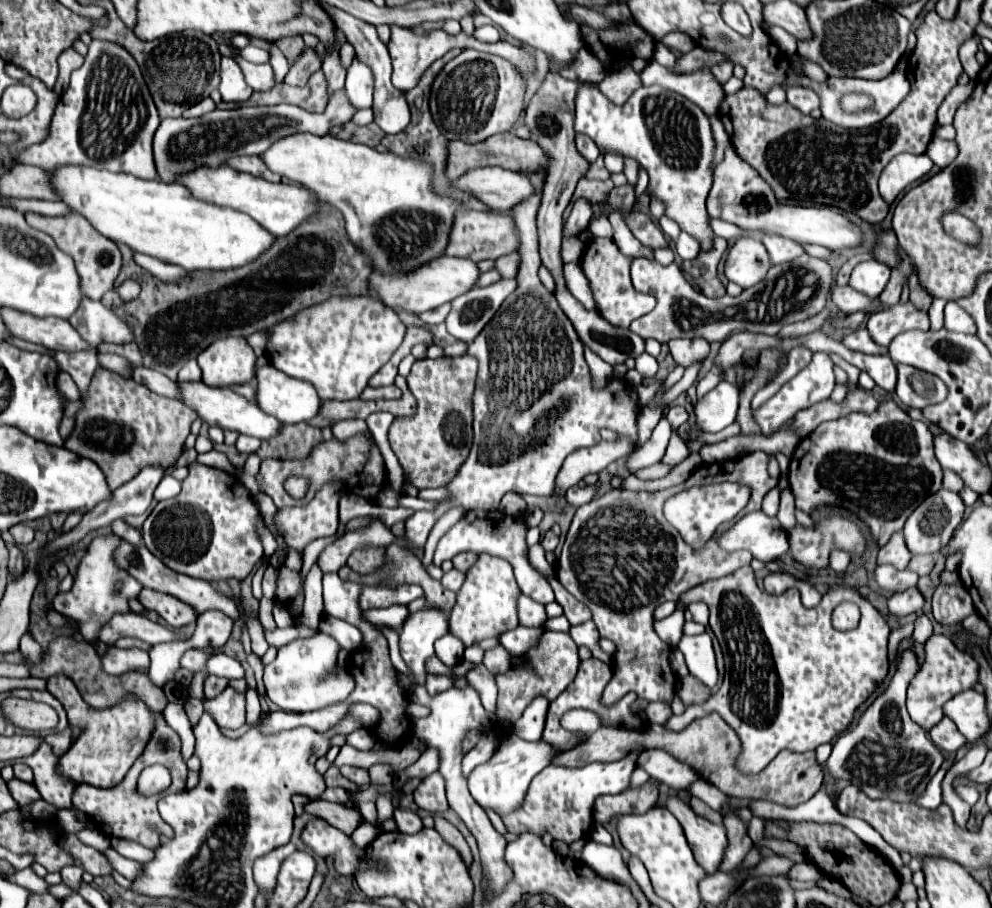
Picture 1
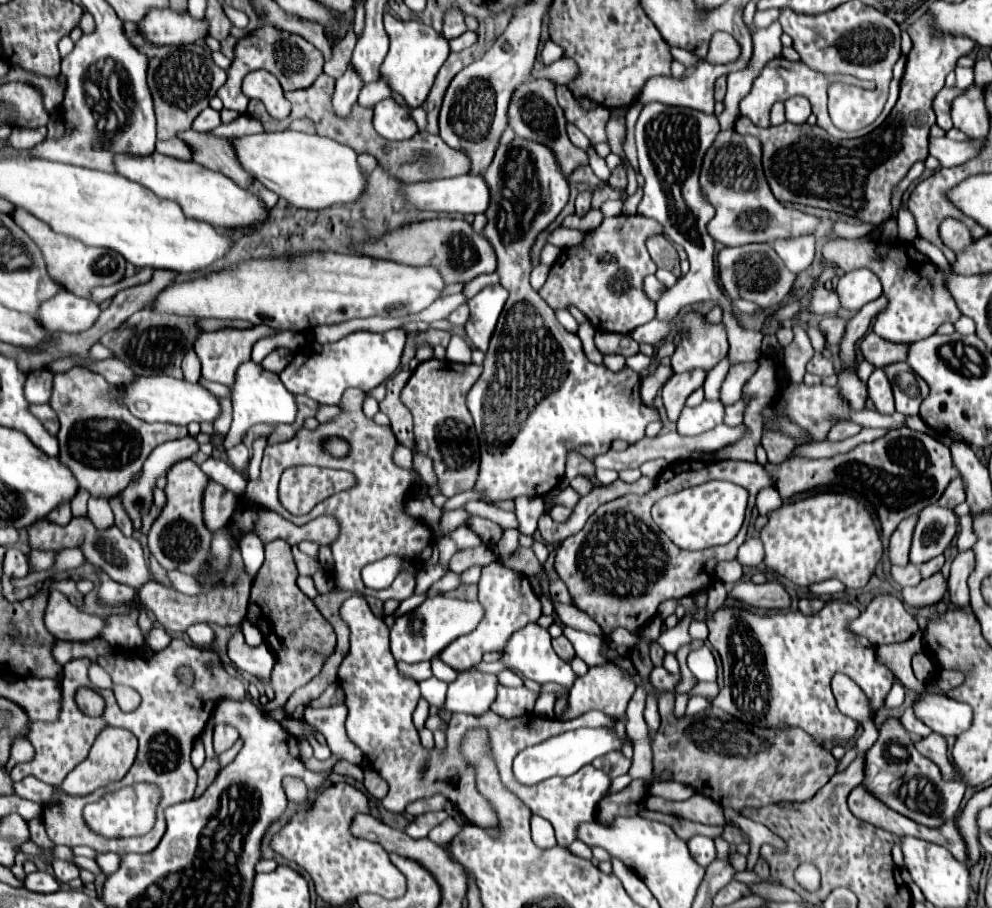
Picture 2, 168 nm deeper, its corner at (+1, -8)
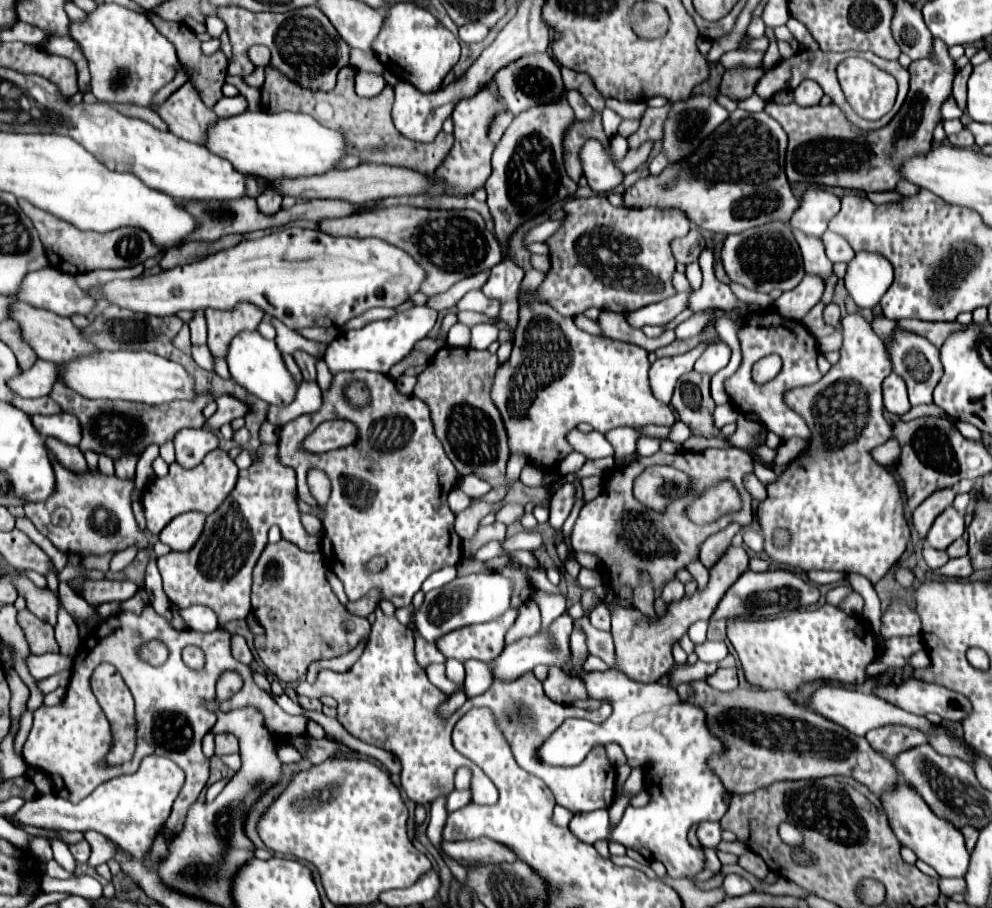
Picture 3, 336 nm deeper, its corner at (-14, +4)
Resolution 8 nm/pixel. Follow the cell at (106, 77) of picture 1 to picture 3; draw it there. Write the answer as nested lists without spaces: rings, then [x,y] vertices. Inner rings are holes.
[[[98,4],[84,22],[70,22],[74,38],[88,58],[92,74],[92,94],[104,102],[134,102],[152,106],[164,102],[174,90],[190,80],[182,68],[174,46],[152,26],[152,22],[118,4]]]

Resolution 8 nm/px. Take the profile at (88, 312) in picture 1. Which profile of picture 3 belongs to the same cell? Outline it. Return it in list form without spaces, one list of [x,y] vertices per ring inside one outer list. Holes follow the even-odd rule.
[[[52,266],[28,272],[16,298],[30,306],[52,310],[60,316],[72,316],[76,312],[90,314],[94,308],[94,300],[78,288],[74,276],[64,274]]]

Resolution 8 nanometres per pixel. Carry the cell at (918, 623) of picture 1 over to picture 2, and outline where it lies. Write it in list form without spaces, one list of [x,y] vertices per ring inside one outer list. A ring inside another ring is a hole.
[[[919,630],[911,640],[903,642],[903,644],[891,644],[891,646],[879,646],[881,650],[881,658],[885,664],[893,666],[893,674],[895,678],[905,686],[905,688],[911,688],[915,692],[921,692],[923,690],[923,684],[917,682],[917,678],[913,676],[913,670],[911,670],[911,656],[917,654],[917,652],[923,652],[925,650],[925,630]]]

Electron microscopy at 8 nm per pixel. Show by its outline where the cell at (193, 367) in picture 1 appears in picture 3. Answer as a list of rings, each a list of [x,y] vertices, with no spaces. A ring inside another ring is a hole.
[[[196,310],[190,320],[190,332],[192,332],[192,344],[206,344],[206,320],[204,310]]]

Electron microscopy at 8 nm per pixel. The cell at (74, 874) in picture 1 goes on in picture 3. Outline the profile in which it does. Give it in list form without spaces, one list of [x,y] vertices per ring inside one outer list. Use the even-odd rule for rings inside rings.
[[[80,840],[76,844],[70,844],[70,852],[72,852],[72,856],[74,856],[76,862],[86,864],[88,858],[90,858],[90,844],[86,840]]]

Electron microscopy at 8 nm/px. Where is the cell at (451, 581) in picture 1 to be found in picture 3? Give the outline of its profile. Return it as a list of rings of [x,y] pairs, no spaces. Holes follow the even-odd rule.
[[[522,530],[522,532],[514,534],[512,538],[506,538],[504,546],[506,546],[508,550],[518,550],[518,548],[522,548],[522,550],[530,550],[530,552],[532,552],[532,550],[536,550],[536,548],[542,546],[542,536],[540,536],[540,532],[536,532],[536,530]]]

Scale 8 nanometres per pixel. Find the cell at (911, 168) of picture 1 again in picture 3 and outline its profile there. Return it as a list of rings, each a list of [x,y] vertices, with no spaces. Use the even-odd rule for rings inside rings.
[[[962,130],[962,132],[958,132],[958,134],[954,134],[954,136],[950,136],[948,138],[952,144],[956,144],[956,146],[962,146],[962,148],[972,148],[974,146],[974,136],[970,134],[970,130]]]

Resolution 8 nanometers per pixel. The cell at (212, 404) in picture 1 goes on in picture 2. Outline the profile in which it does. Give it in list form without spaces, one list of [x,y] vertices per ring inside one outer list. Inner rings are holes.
[[[141,376],[137,382],[121,388],[123,400],[131,414],[145,422],[169,422],[169,424],[191,424],[191,422],[215,422],[221,416],[219,398],[213,396],[201,384],[191,384],[187,380],[177,380],[169,376]]]

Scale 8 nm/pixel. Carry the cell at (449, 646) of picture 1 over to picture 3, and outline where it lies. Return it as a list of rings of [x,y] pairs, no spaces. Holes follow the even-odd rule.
[[[448,660],[446,662],[446,678],[456,682],[456,684],[462,684],[464,682],[464,666],[462,666],[462,662]]]

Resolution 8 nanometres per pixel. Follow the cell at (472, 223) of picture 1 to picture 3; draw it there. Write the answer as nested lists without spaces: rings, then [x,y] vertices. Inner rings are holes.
[[[380,206],[376,210],[370,212],[360,212],[360,214],[352,214],[346,218],[326,218],[320,222],[318,226],[320,232],[330,234],[330,236],[354,236],[354,238],[380,238],[404,252],[408,252],[420,268],[424,268],[426,278],[424,278],[424,286],[420,286],[420,292],[426,296],[434,296],[440,292],[446,292],[450,286],[454,286],[456,282],[474,276],[482,270],[490,270],[492,266],[496,266],[502,260],[502,252],[498,246],[498,240],[494,236],[494,232],[486,230],[486,222],[482,220],[482,216],[474,210],[436,210],[436,208],[416,208],[416,206]]]

